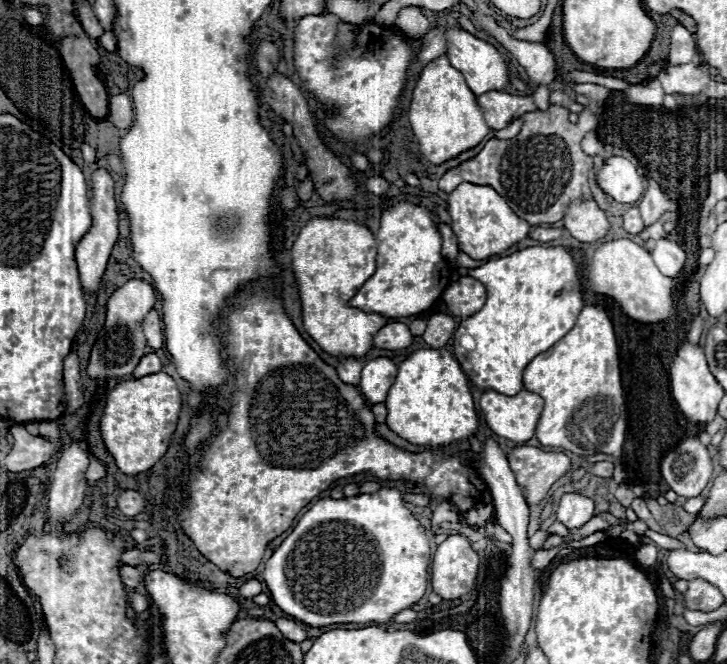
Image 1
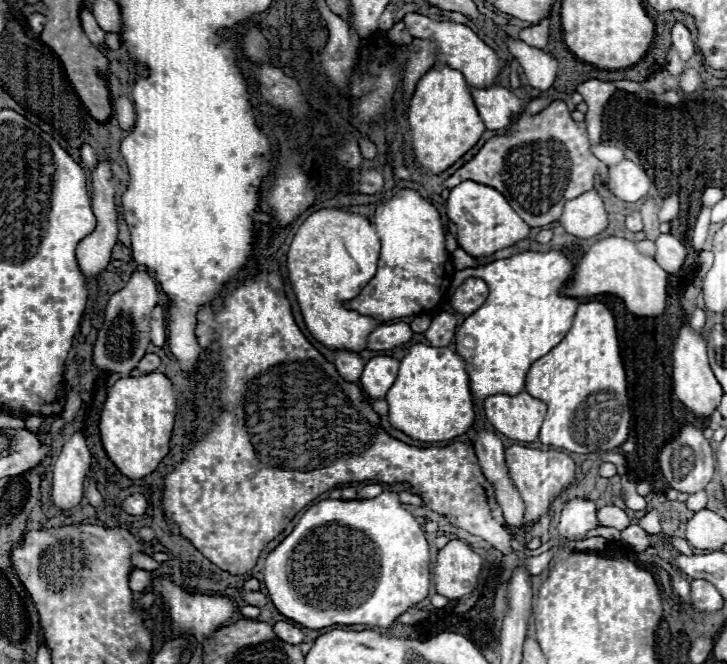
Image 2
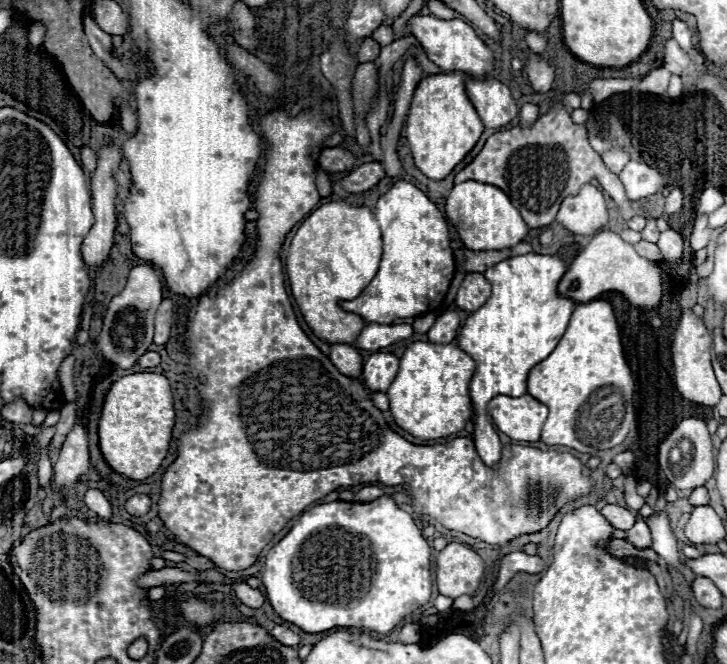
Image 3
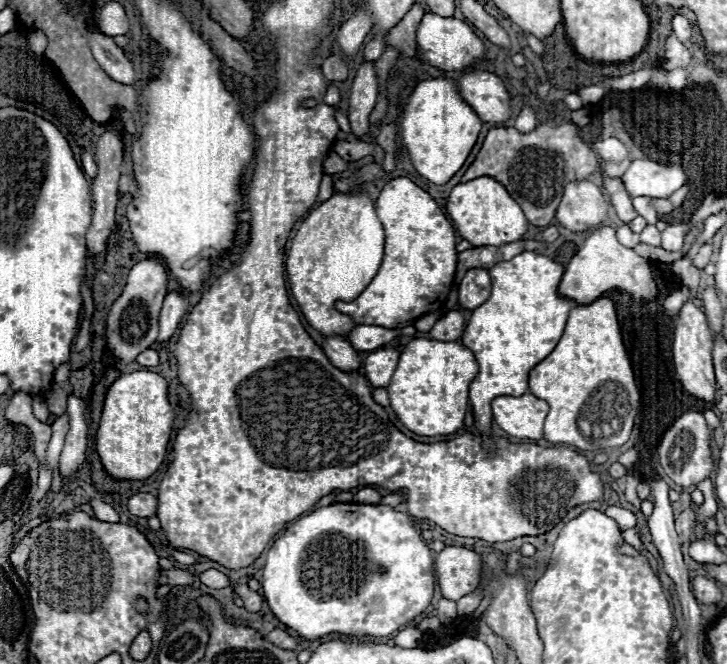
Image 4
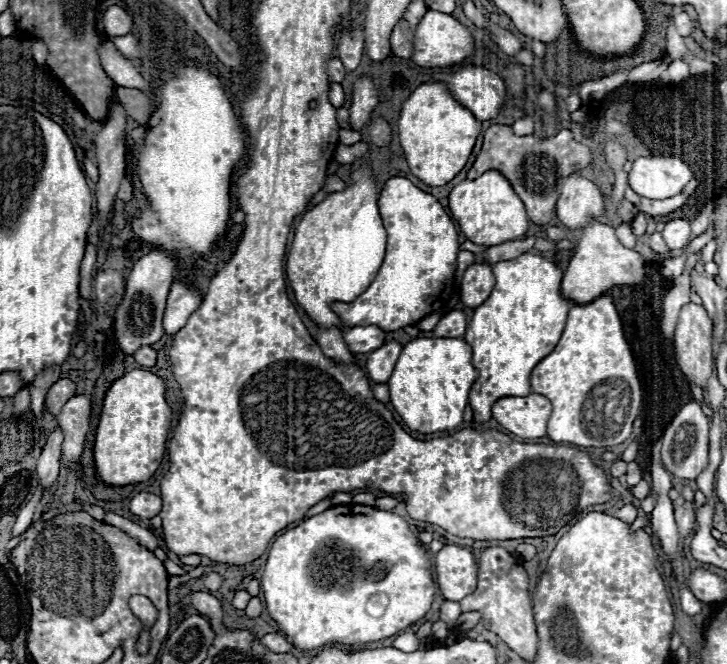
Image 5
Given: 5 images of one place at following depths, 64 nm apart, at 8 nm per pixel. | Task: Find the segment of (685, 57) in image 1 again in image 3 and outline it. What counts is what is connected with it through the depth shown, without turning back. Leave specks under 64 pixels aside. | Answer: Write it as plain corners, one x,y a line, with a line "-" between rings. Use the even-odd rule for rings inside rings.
676,18
676,20
674,20
674,30
672,30
672,36
676,38
676,42
678,42
684,50
692,48
692,42
690,42
692,32
690,32
690,28
686,26
686,22
684,22
684,20
680,20
680,18

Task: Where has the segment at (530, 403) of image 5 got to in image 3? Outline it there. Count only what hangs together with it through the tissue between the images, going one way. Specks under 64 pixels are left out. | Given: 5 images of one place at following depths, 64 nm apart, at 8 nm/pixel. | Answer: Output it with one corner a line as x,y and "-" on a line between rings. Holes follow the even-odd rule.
524,394
520,398
494,396
488,402
488,410
494,424
506,436
526,442
540,440
540,432
548,416
546,404
538,402
530,394

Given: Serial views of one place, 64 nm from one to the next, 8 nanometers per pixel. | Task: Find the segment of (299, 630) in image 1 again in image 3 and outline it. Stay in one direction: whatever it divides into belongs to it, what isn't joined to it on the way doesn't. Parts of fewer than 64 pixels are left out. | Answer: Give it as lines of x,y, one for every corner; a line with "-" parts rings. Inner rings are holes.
276,626
276,628
270,632
270,636
276,638
276,640
278,640
280,644
284,644
284,646
298,646
298,642
300,642
300,636
298,636
296,632
288,630
286,626

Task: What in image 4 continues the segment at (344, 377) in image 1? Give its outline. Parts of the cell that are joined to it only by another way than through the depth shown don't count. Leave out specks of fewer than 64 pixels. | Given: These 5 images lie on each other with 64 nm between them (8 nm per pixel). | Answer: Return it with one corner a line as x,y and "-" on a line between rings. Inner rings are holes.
324,336
324,354
330,358
330,362
340,370
358,370
360,358
356,350
350,346
350,342
342,336

